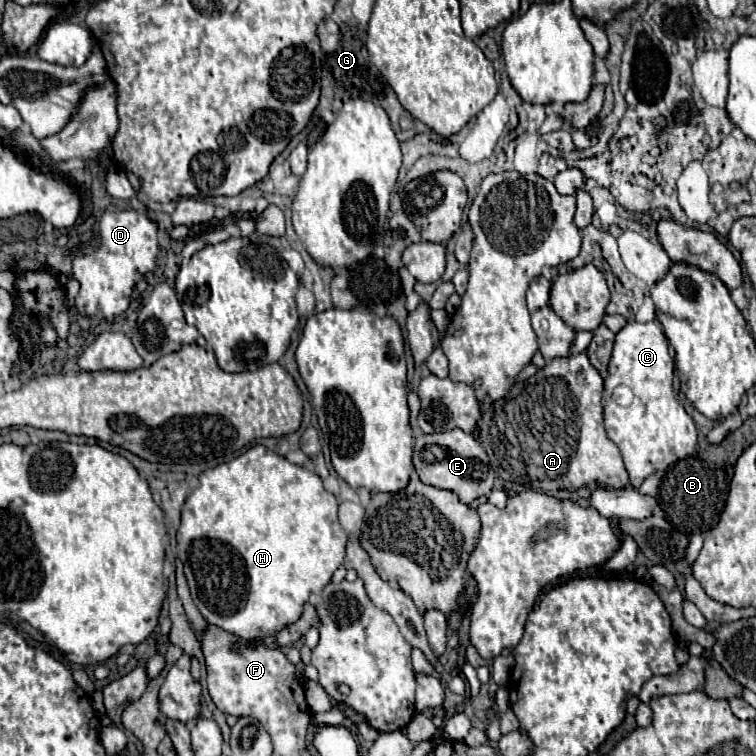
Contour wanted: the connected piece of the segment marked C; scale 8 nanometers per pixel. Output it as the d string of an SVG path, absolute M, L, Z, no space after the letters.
M629 320L617 334L613 354L607 366L605 376L605 392L603 392L603 418L607 436L619 446L625 468L629 472L629 480L633 488L639 488L645 478L649 478L657 470L665 470L675 462L693 454L697 446L697 430L691 416L679 404L677 394L673 392L673 358L669 356L667 338L655 322L635 322Z

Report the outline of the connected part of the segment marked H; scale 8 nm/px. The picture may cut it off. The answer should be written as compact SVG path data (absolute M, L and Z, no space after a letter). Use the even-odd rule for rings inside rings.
M253 446L247 452L243 452L241 456L237 456L235 460L201 472L199 474L199 486L189 494L189 498L185 500L183 512L181 512L181 526L179 526L179 534L177 534L177 550L179 550L179 560L183 562L183 572L185 572L185 578L187 578L187 584L189 584L191 598L193 598L195 606L199 608L199 612L203 614L203 618L209 624L219 626L221 630L225 630L225 632L241 638L241 640L257 640L257 638L273 636L279 630L283 630L285 626L295 624L301 618L303 606L309 600L309 596L321 592L329 584L331 574L343 562L347 532L341 528L341 524L337 520L337 506L339 506L337 498L323 488L323 482L315 472L287 462L283 456L267 450L265 446Z

